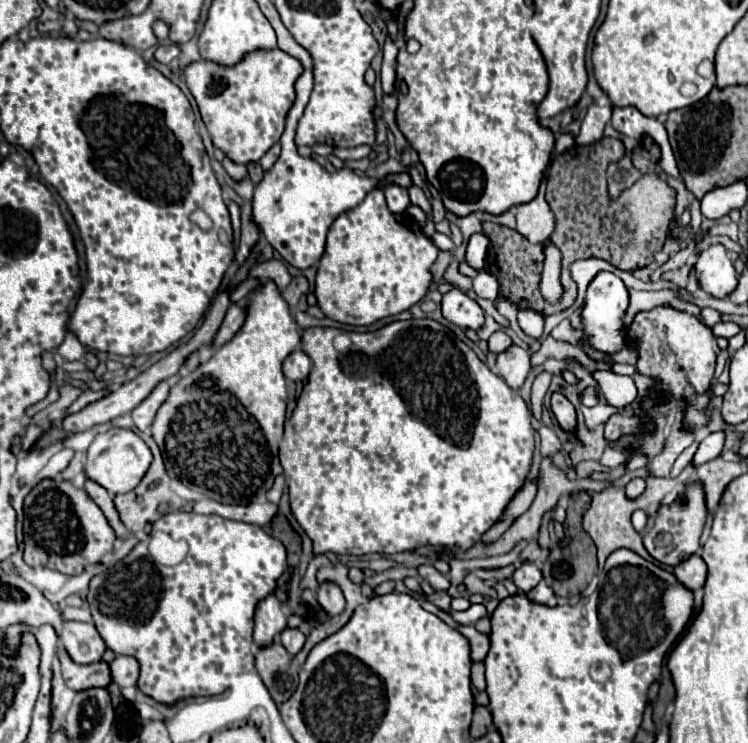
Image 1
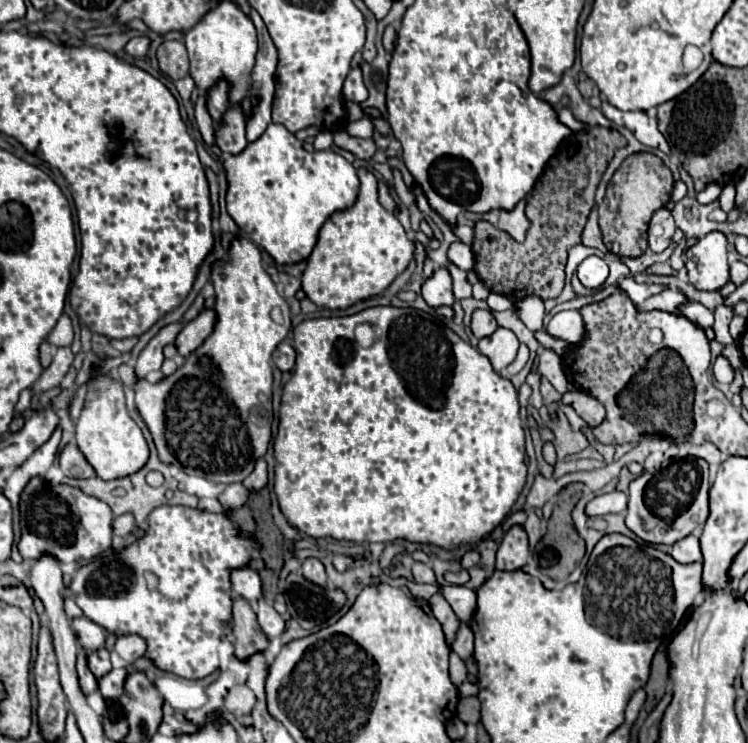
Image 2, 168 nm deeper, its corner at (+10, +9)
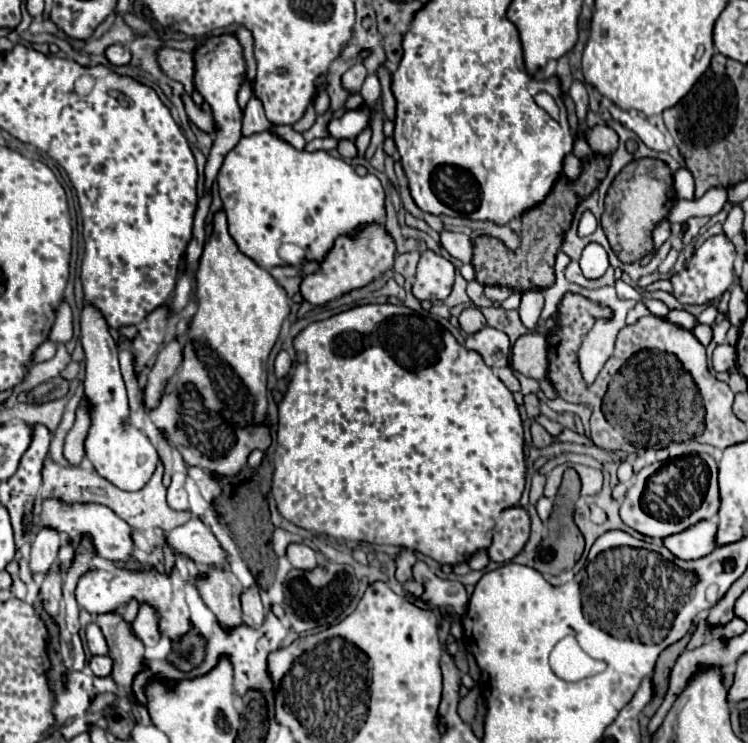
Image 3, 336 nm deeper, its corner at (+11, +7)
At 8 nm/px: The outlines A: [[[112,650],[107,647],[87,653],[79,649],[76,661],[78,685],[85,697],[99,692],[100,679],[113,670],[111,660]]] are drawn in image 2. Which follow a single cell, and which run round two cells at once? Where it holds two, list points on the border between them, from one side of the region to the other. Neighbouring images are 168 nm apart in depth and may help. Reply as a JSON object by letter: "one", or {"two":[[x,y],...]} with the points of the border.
{"A":{"two":[[87,653],[86,664],[88,669],[99,680]]}}

